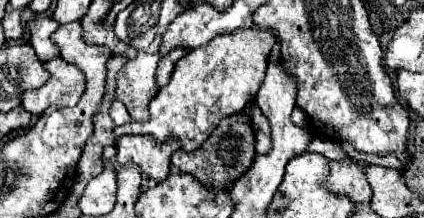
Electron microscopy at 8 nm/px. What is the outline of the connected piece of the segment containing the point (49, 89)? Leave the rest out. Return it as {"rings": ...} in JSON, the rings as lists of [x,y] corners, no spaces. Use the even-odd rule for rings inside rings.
{"rings":[[[55,58],[51,62],[43,64],[45,70],[51,74],[51,78],[45,82],[45,86],[37,90],[27,90],[23,94],[23,108],[31,114],[43,114],[49,106],[75,106],[85,90],[83,74],[75,66],[63,62],[61,58]]]}

